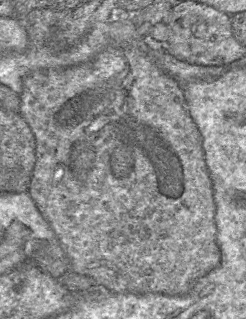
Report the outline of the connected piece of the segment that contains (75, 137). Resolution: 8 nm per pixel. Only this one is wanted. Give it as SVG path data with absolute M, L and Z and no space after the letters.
M111 48L91 60L68 67L41 69L23 80L19 114L29 125L36 144L36 161L28 193L63 247L70 270L93 279L112 293L187 294L193 285L221 263L215 222L216 204L206 165L201 133L192 119L183 86L138 50Z

